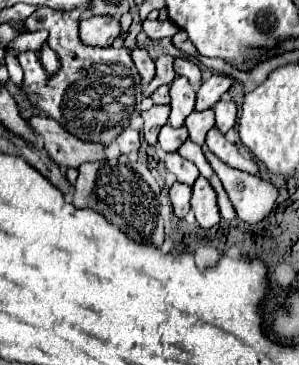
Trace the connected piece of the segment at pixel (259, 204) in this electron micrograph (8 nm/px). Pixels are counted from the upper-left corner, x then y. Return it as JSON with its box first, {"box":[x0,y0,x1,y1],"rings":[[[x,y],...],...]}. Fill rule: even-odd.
{"box":[204,150,278,224],"rings":[[[204,150],[204,154],[212,170],[220,178],[228,198],[232,200],[236,216],[248,224],[256,224],[264,220],[270,214],[274,200],[278,196],[276,188],[258,176],[224,166],[224,162],[220,162],[220,158],[212,156],[212,152],[208,150]]]}

